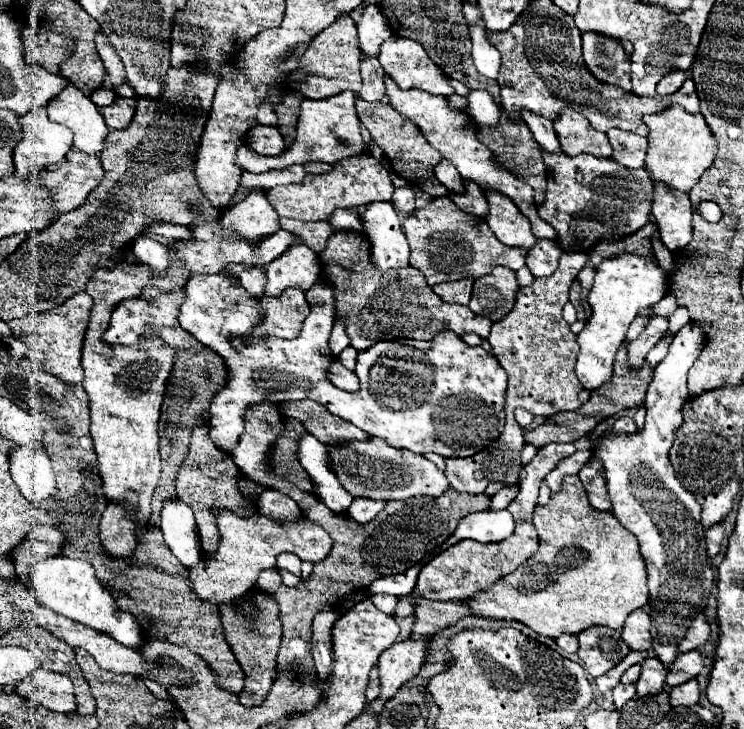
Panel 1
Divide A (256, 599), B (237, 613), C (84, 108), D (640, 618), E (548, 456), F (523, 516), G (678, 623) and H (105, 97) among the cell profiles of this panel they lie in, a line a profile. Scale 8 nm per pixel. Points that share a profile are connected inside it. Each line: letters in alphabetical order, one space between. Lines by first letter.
A B
C
D
E F
G
H

